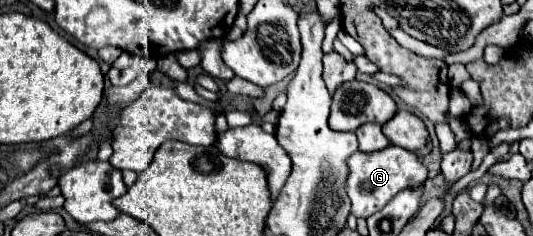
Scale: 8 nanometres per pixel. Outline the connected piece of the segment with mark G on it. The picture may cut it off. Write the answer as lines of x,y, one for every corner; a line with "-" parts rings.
387,146
385,150
377,150
369,154
355,152
347,160
347,164
349,164
347,194
351,198
351,212
357,218
369,218
377,210
381,210
399,190
413,188
423,180
427,180
427,168
423,166
423,162
415,154
399,146

